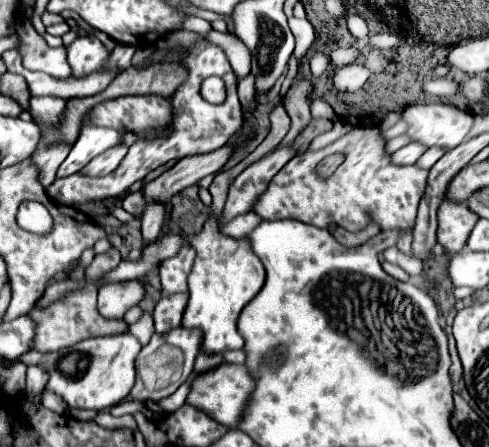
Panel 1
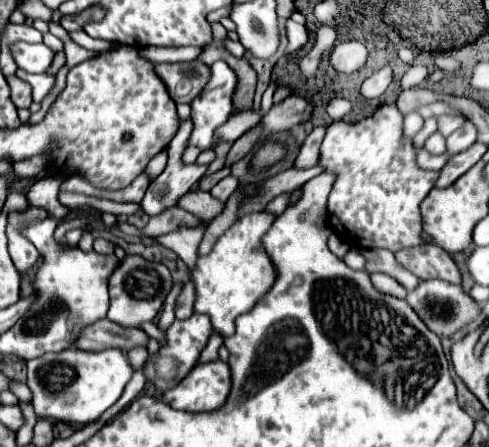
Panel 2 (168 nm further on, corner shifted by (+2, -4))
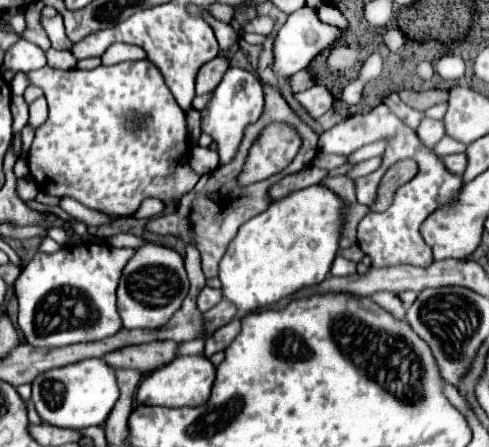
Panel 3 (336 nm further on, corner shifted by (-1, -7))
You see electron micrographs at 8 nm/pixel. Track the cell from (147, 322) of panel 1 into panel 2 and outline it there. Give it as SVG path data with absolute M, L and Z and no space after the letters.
M135 346L135 348L131 348L127 352L127 356L129 356L129 362L131 362L133 370L139 370L145 364L145 360L147 360L149 354L147 354L147 348L145 346Z

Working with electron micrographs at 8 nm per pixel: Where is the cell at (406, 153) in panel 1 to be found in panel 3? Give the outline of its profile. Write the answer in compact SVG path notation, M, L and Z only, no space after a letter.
M456 153L456 155L446 155L444 157L444 165L450 173L456 173L456 175L462 175L464 173L464 167L468 165L468 159L464 153Z

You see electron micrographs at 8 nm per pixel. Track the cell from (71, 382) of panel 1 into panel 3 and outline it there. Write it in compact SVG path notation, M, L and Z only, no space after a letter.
M86 359L80 363L64 365L40 373L32 381L32 403L40 419L48 425L62 429L84 429L90 425L102 425L118 401L118 385L114 369L102 359Z

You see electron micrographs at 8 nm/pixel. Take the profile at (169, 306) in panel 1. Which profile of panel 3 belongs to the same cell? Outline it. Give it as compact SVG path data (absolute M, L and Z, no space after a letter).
M206 285L198 295L198 309L204 313L204 311L212 309L214 305L218 305L222 299L222 297L218 297L218 293L220 293L220 289L212 289Z

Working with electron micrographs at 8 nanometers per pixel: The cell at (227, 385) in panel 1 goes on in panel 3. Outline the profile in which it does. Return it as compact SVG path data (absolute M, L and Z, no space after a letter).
M186 355L186 357L178 357L172 363L156 369L154 373L150 373L148 377L142 379L138 393L136 393L136 401L138 405L160 405L160 407L198 407L202 403L206 403L206 399L210 397L210 389L216 377L216 369L214 365L200 355Z

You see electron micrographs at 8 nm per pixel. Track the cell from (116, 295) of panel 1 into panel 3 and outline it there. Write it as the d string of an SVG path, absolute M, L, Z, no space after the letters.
M146 243L128 261L118 285L118 311L126 329L156 329L182 307L190 289L184 259L170 247Z

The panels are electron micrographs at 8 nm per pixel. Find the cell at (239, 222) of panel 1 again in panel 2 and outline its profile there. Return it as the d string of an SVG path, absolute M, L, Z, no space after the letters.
M283 194L283 196L277 196L277 198L273 198L269 204L267 204L267 208L265 208L265 212L269 212L269 214L273 214L273 216L281 216L281 212L287 208L287 202L289 202L289 194Z

